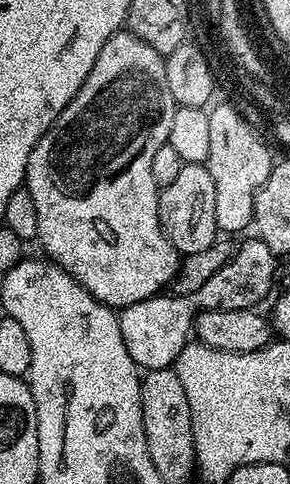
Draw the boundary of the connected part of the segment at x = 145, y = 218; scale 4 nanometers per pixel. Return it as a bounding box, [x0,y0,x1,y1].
[25,32,181,308]

